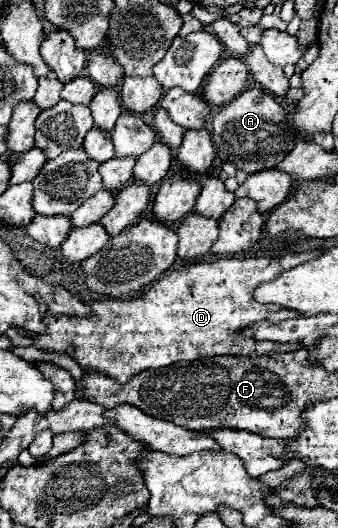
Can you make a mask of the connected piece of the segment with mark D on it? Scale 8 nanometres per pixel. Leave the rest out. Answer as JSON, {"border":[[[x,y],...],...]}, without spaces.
{"border":[[[322,252],[286,254],[282,258],[220,258],[216,262],[194,262],[180,270],[164,272],[140,296],[84,300],[90,308],[90,316],[78,318],[44,310],[42,320],[46,332],[32,334],[22,328],[18,328],[18,332],[30,336],[36,348],[66,354],[76,360],[84,372],[104,372],[120,384],[126,384],[144,370],[164,368],[174,362],[192,362],[204,356],[260,356],[298,350],[296,344],[256,342],[238,332],[260,320],[282,322],[286,318],[296,318],[298,314],[286,312],[286,308],[258,304],[252,292],[262,282],[270,282],[274,276],[318,254]]]}

